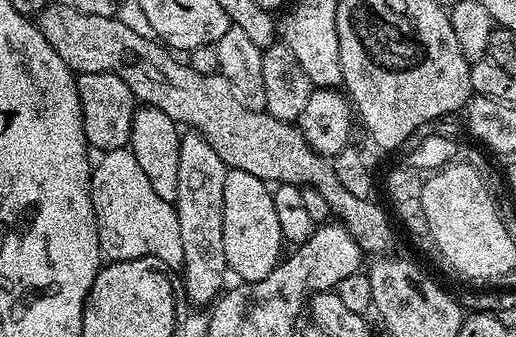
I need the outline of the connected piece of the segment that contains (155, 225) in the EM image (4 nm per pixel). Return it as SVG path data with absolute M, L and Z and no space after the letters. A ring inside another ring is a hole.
M131 149L109 150L99 155L100 163L95 163L92 171L92 203L94 216L100 229L100 252L108 262L121 262L135 258L157 258L169 271L179 271L184 265L182 252L182 232L178 228L178 216L173 203L162 200L158 192L154 192L150 180L146 180L146 172L142 172L138 160Z

